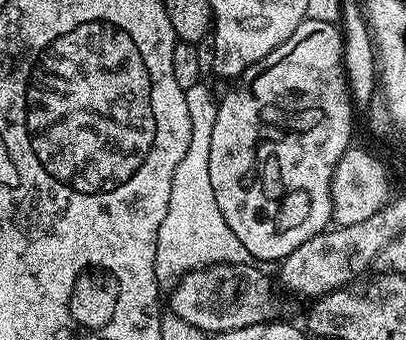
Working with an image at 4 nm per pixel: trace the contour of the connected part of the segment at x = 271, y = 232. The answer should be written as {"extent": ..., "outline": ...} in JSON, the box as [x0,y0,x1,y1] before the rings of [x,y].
{"extent":[209,18,355,263],"outline":[[[305,18],[299,24],[299,28],[295,28],[295,32],[287,36],[287,40],[283,40],[283,44],[279,44],[267,56],[263,56],[263,60],[248,66],[230,85],[233,87],[225,95],[220,95],[215,128],[211,132],[211,160],[209,161],[211,188],[215,188],[215,204],[219,204],[219,212],[223,212],[223,220],[227,220],[227,225],[231,228],[231,232],[235,232],[239,244],[243,244],[243,248],[247,248],[247,252],[251,252],[251,256],[258,263],[280,263],[282,258],[291,256],[291,252],[295,252],[299,244],[311,240],[311,236],[330,229],[333,222],[331,180],[335,172],[335,164],[339,164],[343,152],[350,149],[352,142],[349,141],[353,138],[353,124],[355,125],[354,104],[350,97],[349,81],[345,72],[344,50],[345,36],[338,23]]]}

